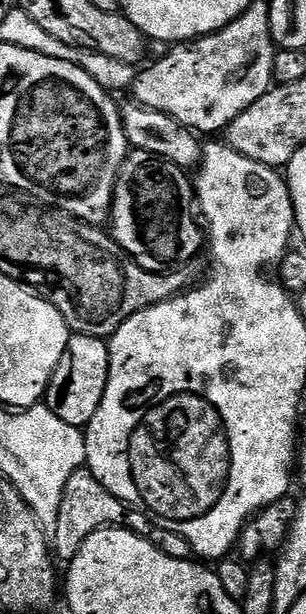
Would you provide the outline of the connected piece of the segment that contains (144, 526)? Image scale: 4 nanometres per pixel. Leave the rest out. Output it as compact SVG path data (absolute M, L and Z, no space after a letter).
M88 469L71 473L67 485L63 488L63 501L59 501L59 521L55 525L55 533L51 536L52 554L60 562L62 559L62 564L68 565L73 562L73 558L79 553L79 549L83 549L83 541L87 541L87 537L91 537L91 533L95 533L104 527L119 527L122 525L125 530L134 531L137 535L146 537L153 532L154 528L152 521L142 511L130 509L123 500L112 495Z

